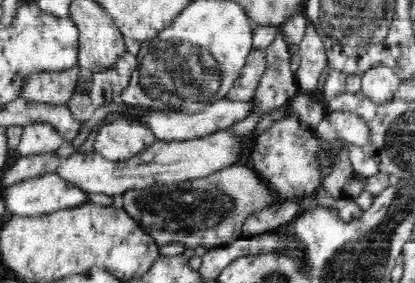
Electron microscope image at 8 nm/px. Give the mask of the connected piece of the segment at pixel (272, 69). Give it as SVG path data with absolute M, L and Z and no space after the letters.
M283 29L263 51L266 66L250 100L253 102L252 114L280 109L300 93L295 75L290 70L291 54Z

